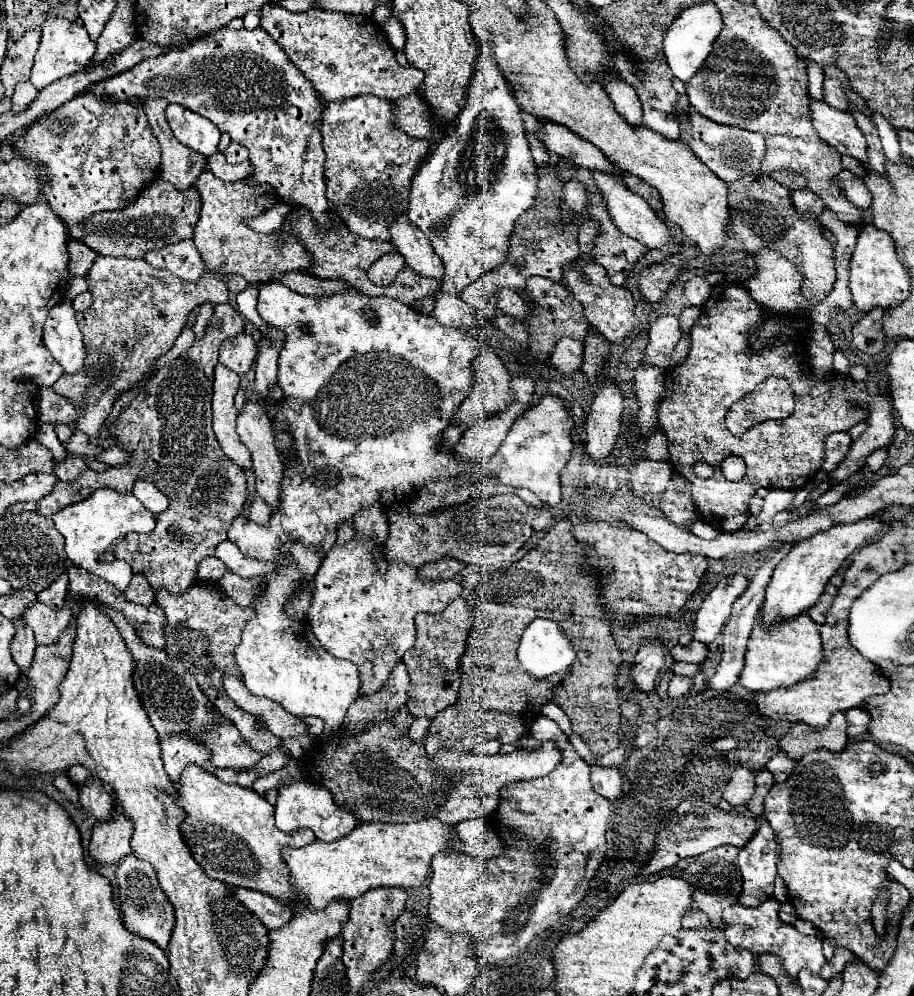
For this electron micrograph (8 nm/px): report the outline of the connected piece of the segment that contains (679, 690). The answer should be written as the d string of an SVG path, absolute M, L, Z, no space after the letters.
M672 676L670 686L668 686L668 696L670 698L680 698L682 694L686 694L686 690L690 690L690 678Z

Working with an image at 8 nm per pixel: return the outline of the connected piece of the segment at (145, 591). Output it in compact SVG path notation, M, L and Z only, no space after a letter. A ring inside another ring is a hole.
M134 574L128 590L124 592L124 598L126 598L128 602L144 604L144 606L146 606L146 604L154 602L154 592L150 590L150 584L146 582L146 578L142 578L140 574Z

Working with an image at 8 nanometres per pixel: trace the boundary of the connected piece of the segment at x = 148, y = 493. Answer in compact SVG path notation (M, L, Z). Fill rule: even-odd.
M138 480L138 482L134 484L132 494L134 494L154 516L162 514L162 512L168 508L168 504L170 504L170 500L168 500L154 484L150 484L150 482L146 482L146 480Z

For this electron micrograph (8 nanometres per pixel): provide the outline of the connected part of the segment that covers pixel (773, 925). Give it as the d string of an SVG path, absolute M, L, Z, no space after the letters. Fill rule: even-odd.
M770 896L766 902L762 902L756 908L744 908L739 903L730 906L724 910L722 918L728 922L726 928L726 938L732 946L746 946L750 948L750 952L754 956L760 954L776 954L784 960L784 966L788 970L788 974L796 980L798 970L808 968L812 974L818 974L822 964L824 964L824 954L822 954L822 942L816 936L804 936L798 930L794 930L792 926L780 922L778 912L780 909L780 902Z

